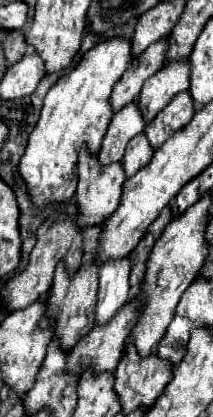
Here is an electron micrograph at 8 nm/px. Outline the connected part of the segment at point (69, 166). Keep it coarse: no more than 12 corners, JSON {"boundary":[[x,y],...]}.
{"boundary":[[129,38],[99,40],[47,92],[19,162],[33,202],[77,190],[99,152]]}

